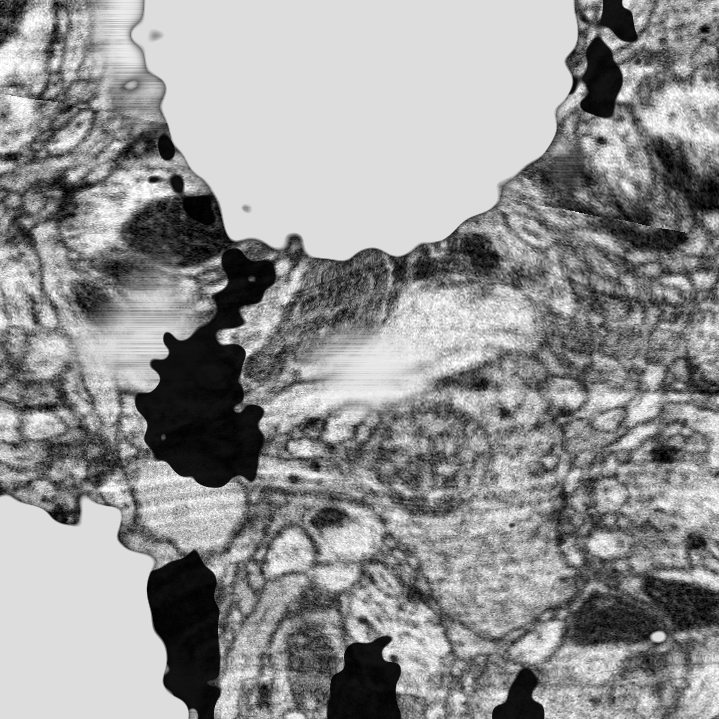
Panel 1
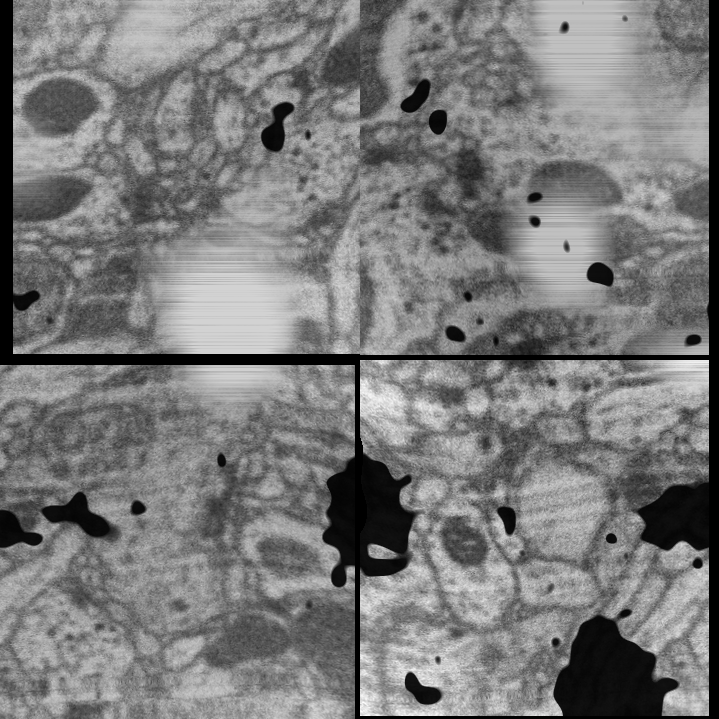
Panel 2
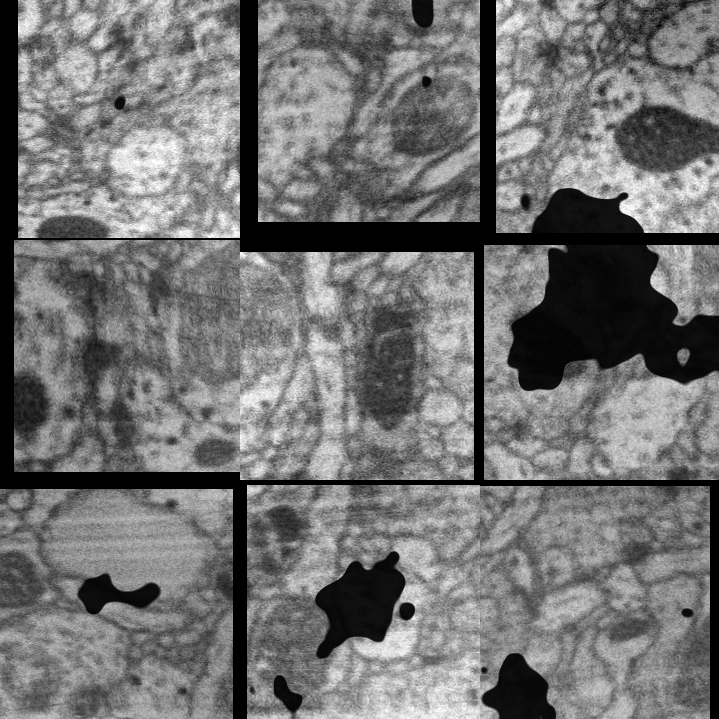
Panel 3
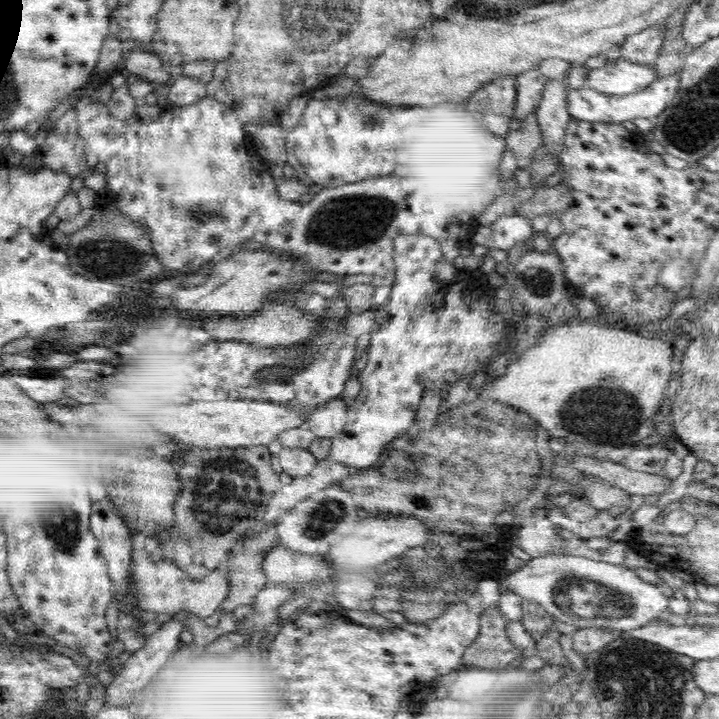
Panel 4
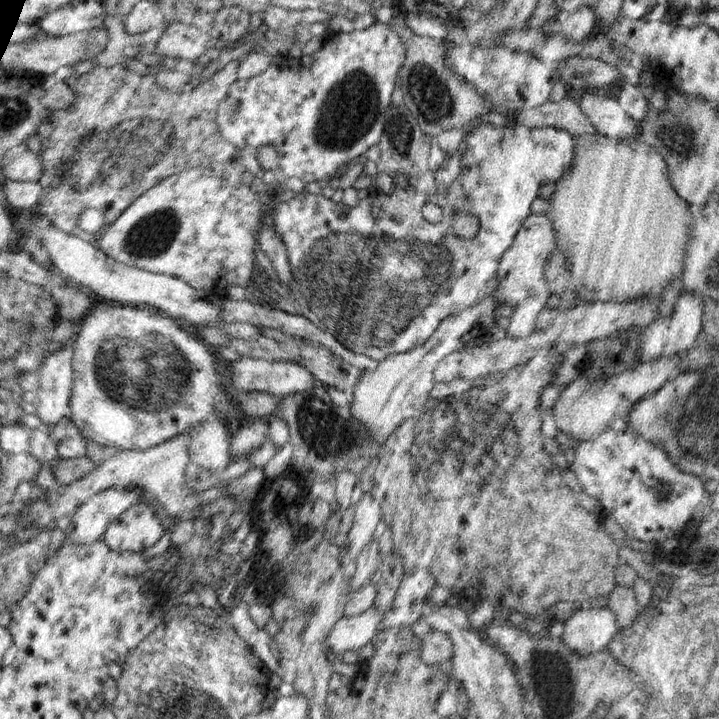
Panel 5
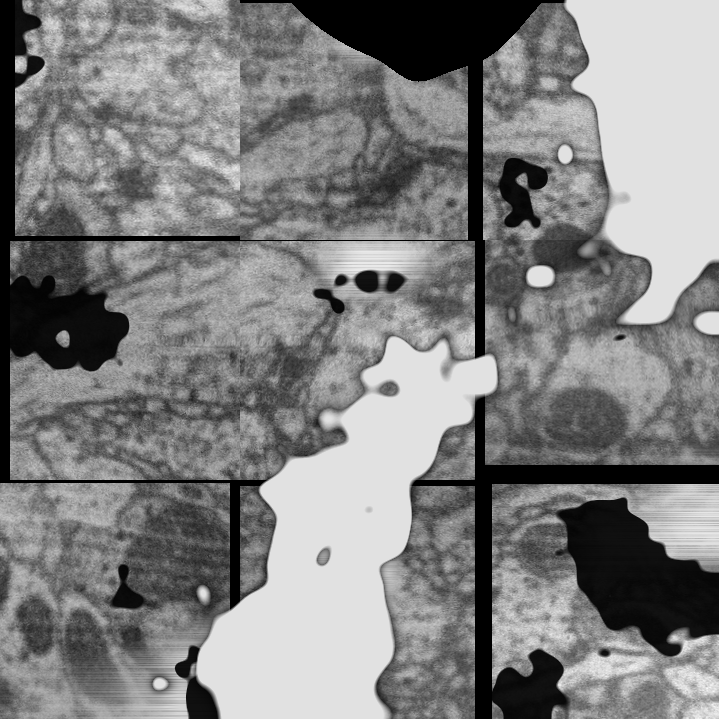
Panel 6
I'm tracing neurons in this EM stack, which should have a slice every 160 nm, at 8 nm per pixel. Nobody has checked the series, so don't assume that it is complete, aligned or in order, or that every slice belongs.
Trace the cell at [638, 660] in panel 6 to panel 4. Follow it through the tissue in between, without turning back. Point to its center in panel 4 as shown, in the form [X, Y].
[702, 643]

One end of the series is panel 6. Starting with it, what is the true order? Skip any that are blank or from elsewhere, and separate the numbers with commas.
6, 4, 2, 1, 5, 3

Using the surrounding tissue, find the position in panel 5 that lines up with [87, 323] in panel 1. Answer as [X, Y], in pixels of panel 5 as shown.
[446, 85]

